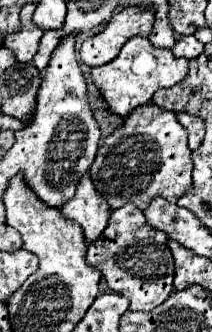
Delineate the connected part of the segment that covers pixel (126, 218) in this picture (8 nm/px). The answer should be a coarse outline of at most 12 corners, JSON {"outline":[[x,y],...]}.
{"outline":[[132,203],[112,211],[88,245],[132,311],[174,289],[168,235]]}

